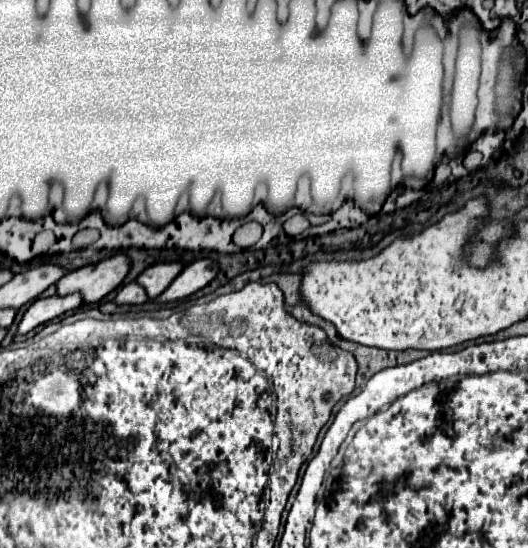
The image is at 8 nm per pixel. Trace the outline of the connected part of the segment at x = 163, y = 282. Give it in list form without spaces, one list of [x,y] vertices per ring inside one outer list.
[[[156,263],[148,267],[136,281],[144,285],[150,299],[156,299],[184,269],[182,263]]]

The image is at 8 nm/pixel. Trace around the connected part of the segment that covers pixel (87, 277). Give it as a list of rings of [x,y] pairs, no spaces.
[[[114,255],[102,259],[100,263],[92,263],[80,267],[64,277],[58,287],[58,295],[82,293],[84,303],[96,303],[114,291],[130,271],[130,259],[126,255]]]

